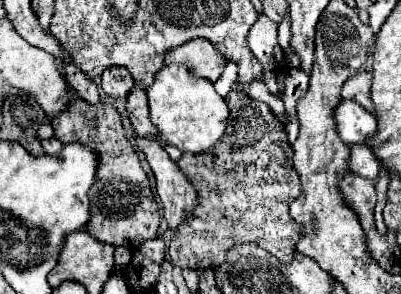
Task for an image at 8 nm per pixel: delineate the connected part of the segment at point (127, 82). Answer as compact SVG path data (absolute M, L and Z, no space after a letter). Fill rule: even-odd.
M108 67L102 73L102 89L110 97L126 97L134 87L134 79L126 67Z

